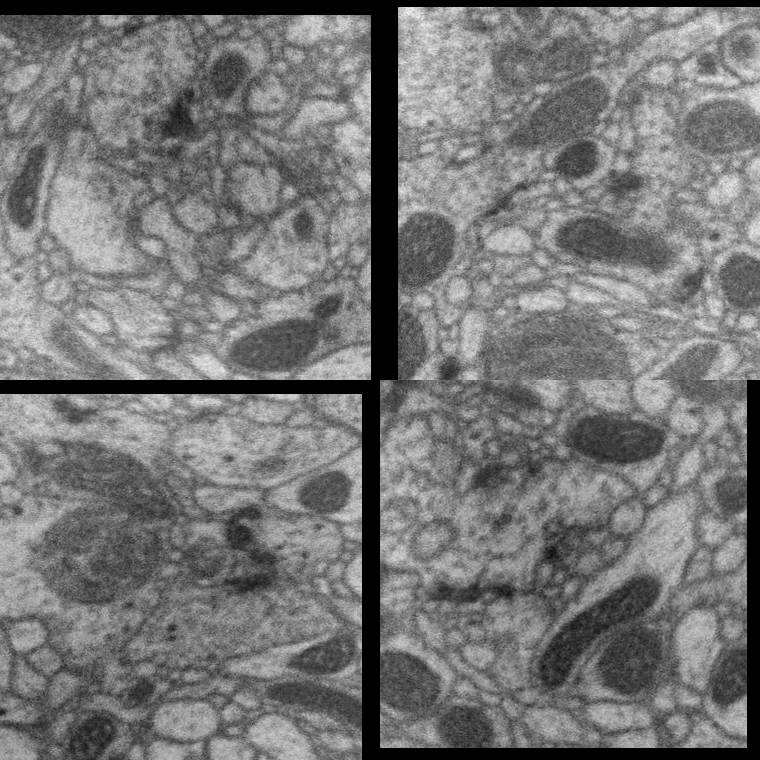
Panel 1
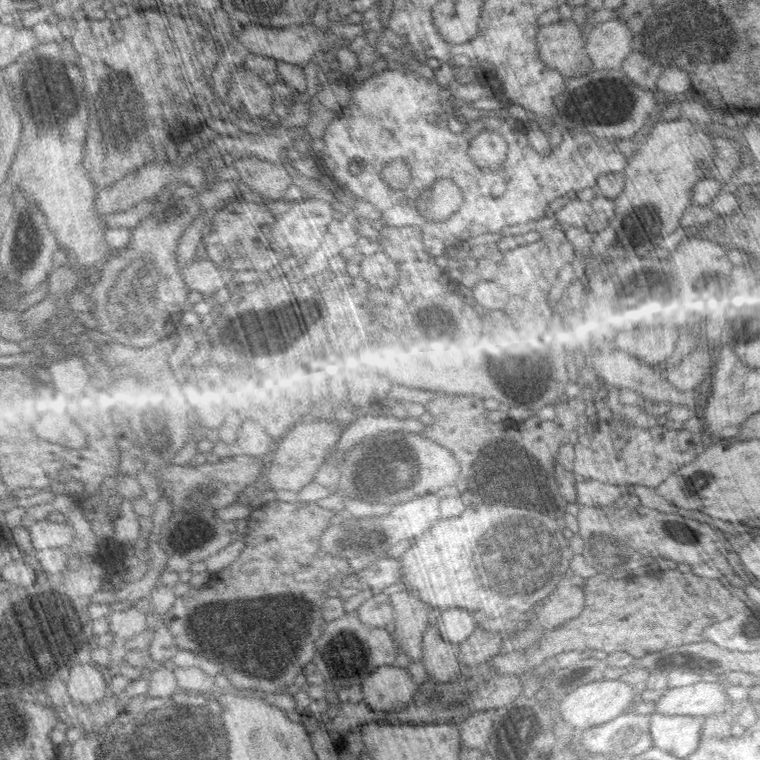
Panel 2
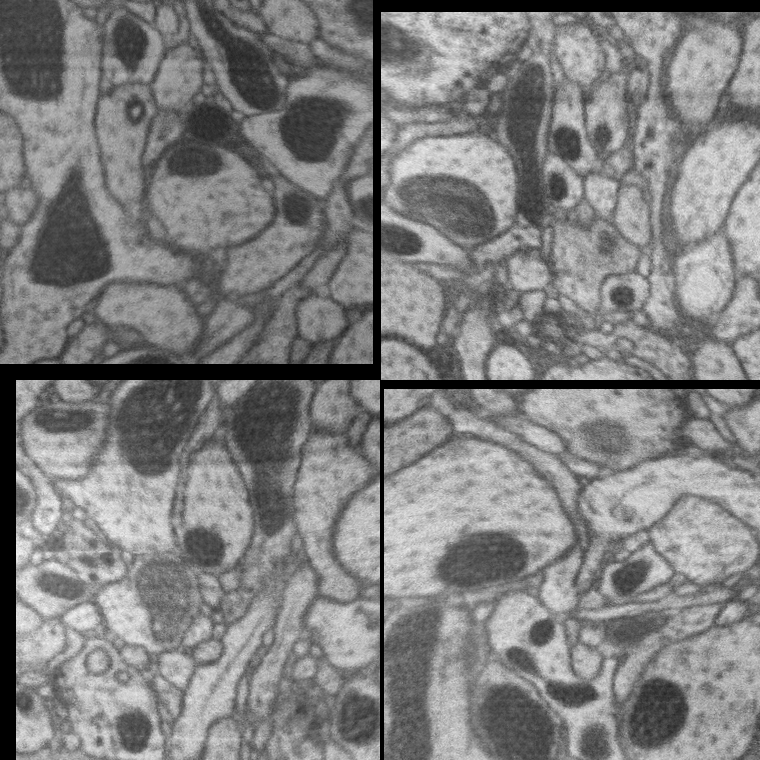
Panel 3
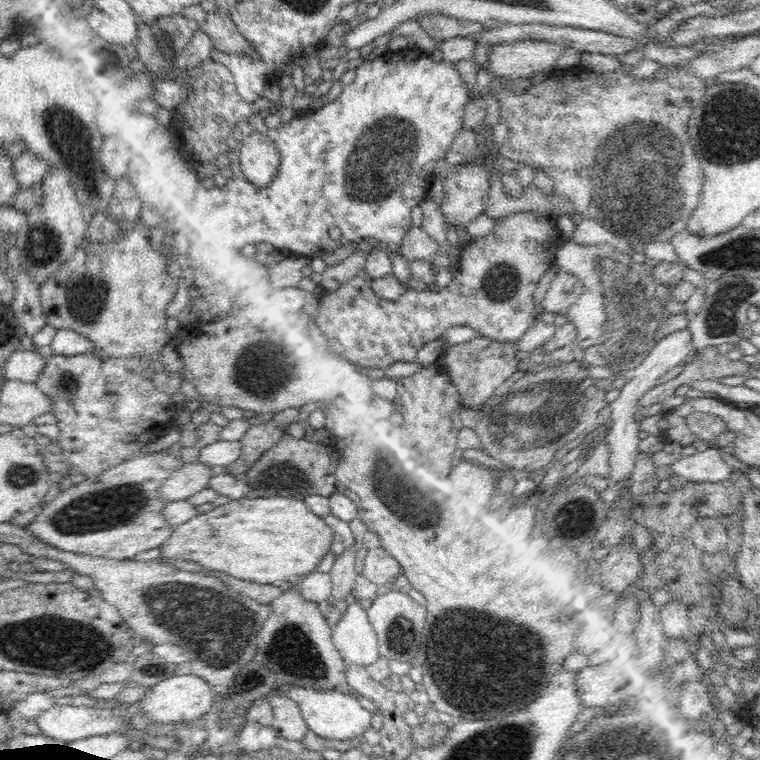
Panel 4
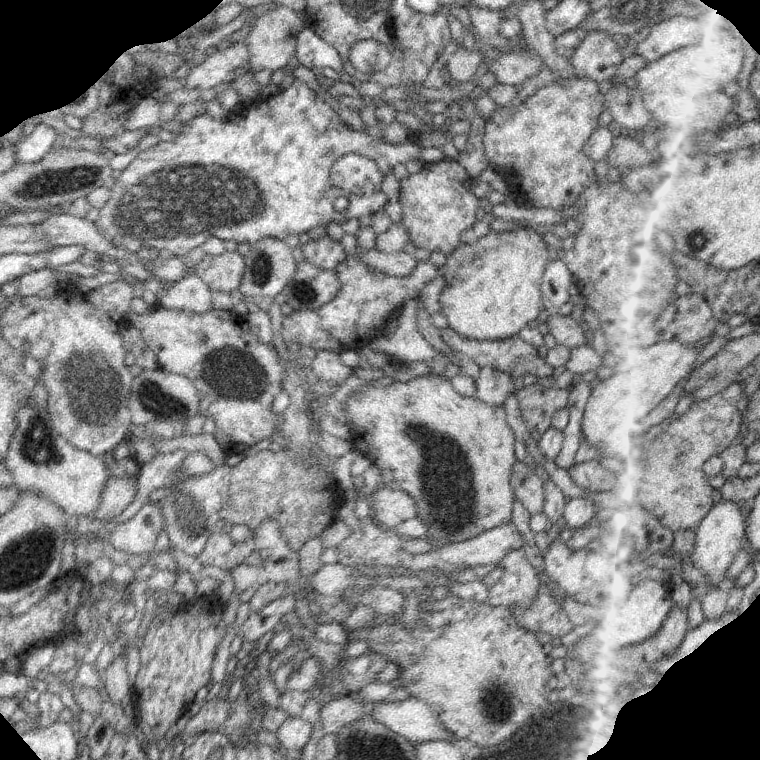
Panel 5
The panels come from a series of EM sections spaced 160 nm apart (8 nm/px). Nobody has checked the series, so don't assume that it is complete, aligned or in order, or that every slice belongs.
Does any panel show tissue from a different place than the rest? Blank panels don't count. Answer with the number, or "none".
3

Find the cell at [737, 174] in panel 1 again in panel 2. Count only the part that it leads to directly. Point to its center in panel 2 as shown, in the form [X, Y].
[387, 572]

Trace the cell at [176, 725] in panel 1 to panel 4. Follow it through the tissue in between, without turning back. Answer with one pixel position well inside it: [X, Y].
[178, 700]

